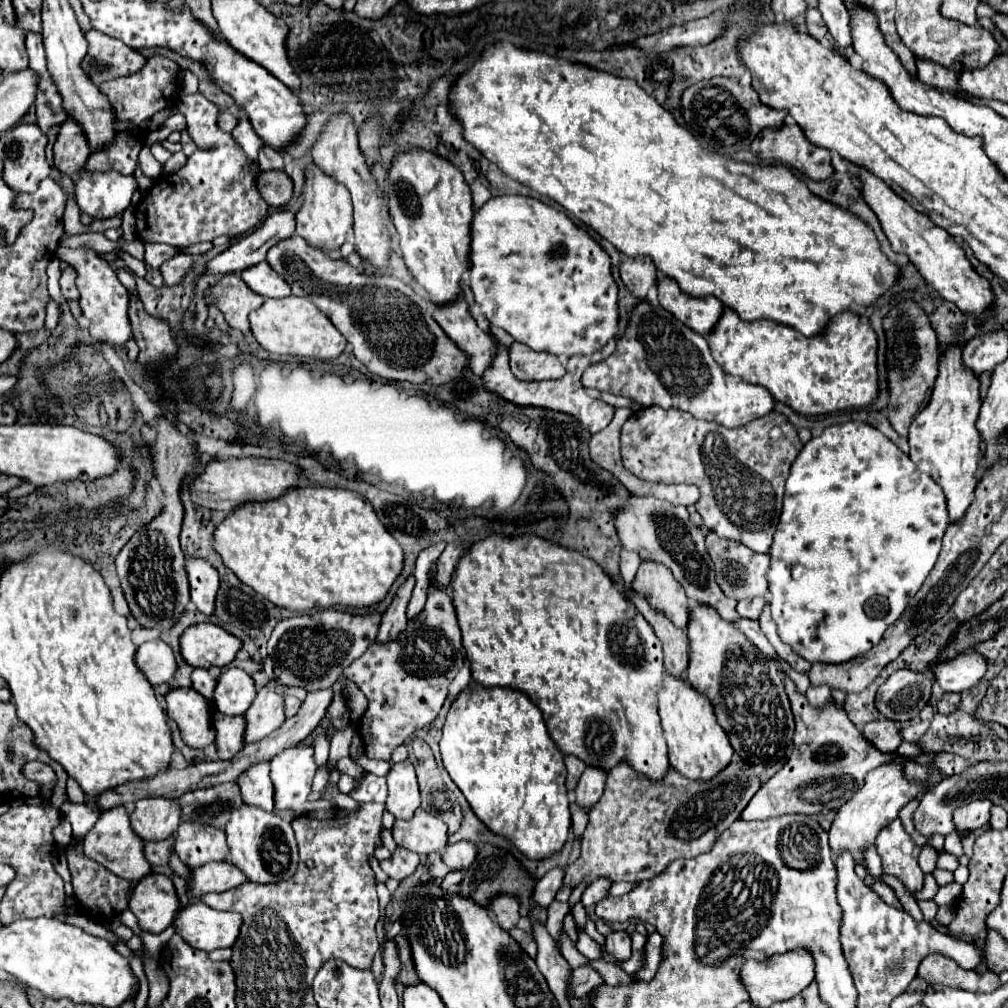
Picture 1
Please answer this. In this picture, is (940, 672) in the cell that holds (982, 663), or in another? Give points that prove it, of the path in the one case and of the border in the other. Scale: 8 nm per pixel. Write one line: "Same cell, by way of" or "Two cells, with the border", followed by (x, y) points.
Same cell, by way of (961, 671)

